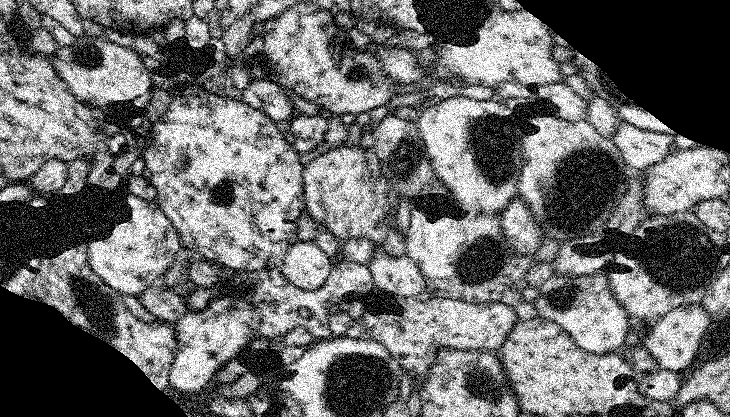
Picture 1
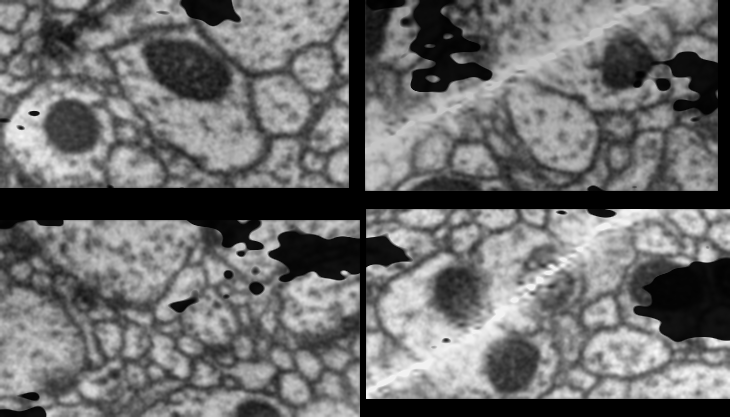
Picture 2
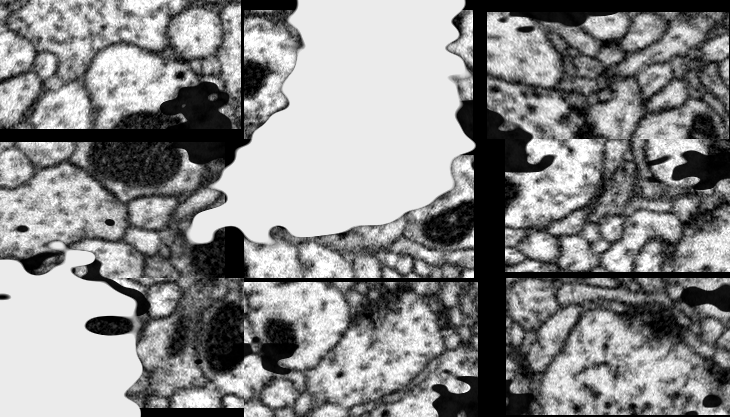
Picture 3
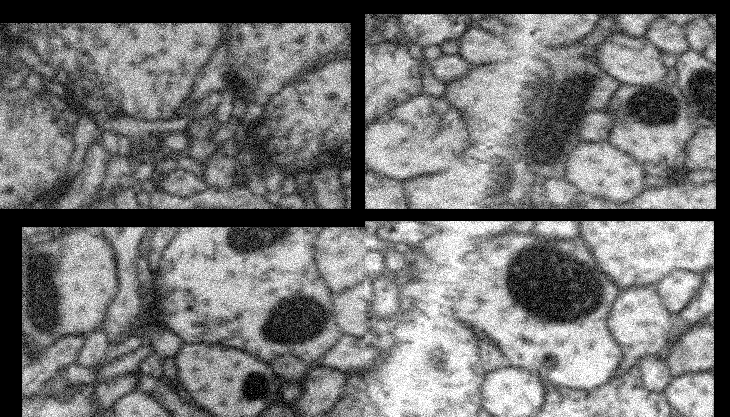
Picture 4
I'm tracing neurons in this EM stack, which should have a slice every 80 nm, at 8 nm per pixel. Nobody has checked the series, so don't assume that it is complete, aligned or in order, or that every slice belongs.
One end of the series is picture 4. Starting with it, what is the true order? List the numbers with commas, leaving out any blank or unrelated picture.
4, 3, 2, 1

